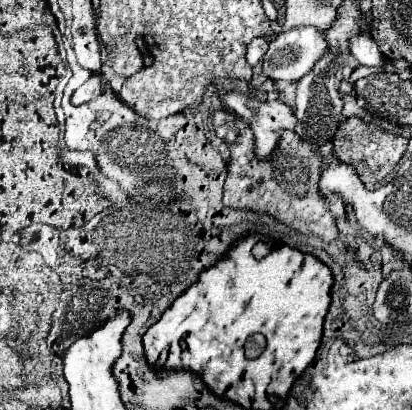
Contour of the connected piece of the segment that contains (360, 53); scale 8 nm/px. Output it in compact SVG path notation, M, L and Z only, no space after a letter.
M368 35L350 39L350 51L358 59L360 65L366 65L366 67L382 67L384 65L384 57L382 57L378 45Z

